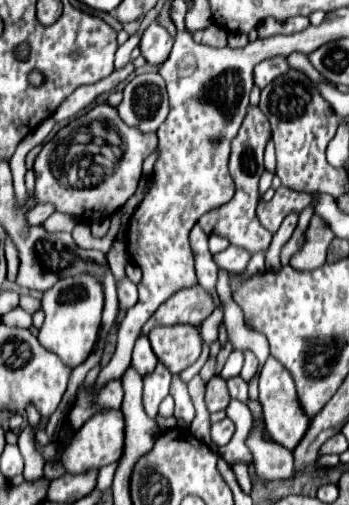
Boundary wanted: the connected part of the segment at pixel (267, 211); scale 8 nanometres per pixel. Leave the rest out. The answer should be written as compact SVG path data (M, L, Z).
M279 186L275 190L275 196L269 202L259 202L259 220L269 232L277 232L281 222L291 214L291 212L301 212L305 206L309 206L313 198L305 192L295 192L291 188Z

